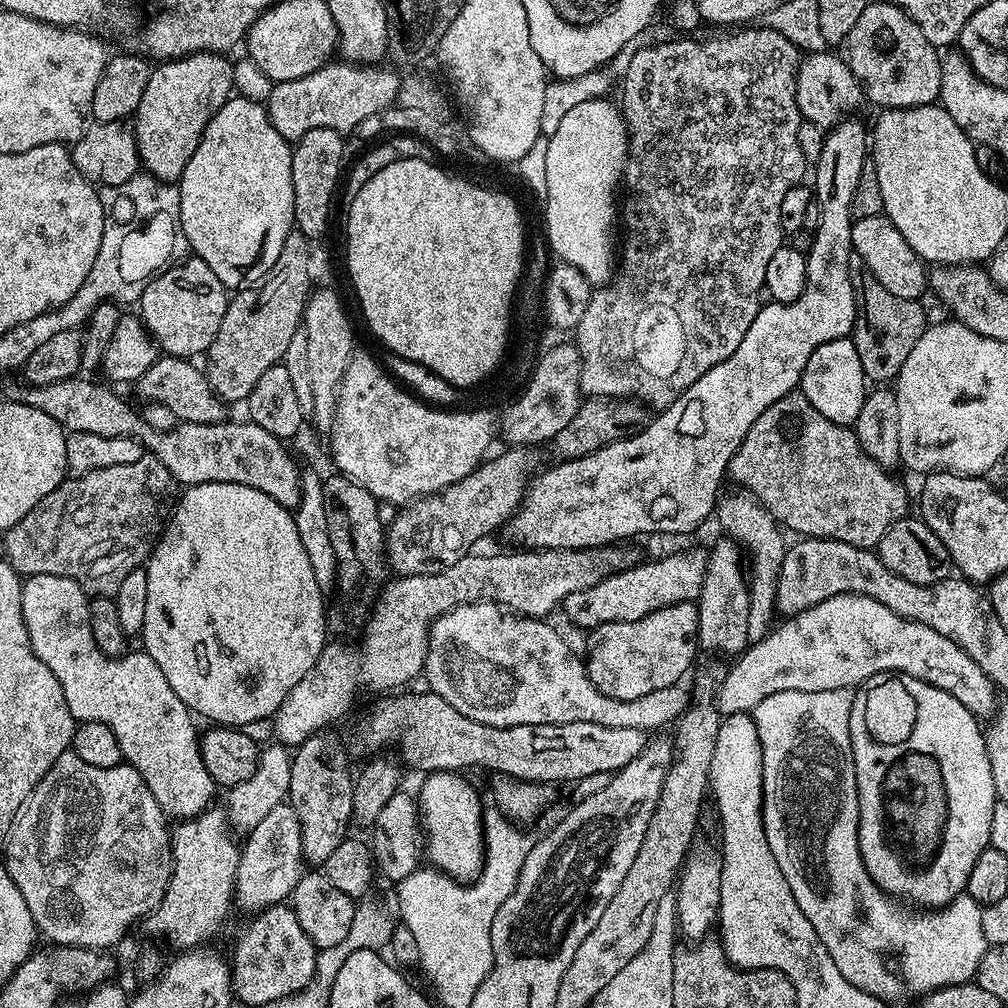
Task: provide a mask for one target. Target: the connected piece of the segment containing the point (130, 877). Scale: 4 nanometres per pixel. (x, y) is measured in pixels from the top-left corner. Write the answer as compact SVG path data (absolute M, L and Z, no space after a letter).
M73 750L62 754L54 766L42 778L42 782L28 797L28 803L24 805L21 813L12 826L12 832L8 835L6 845L8 857L2 860L3 867L8 869L10 878L14 878L14 884L18 890L22 890L22 898L26 898L26 906L30 906L30 914L36 923L36 931L44 936L53 945L61 948L95 948L97 950L112 950L112 947L127 934L128 928L141 923L162 902L162 898L168 889L168 883L172 877L172 837L170 824L163 810L154 802L154 794L148 792L146 782L142 782L142 774L134 770L130 765L121 762L110 769L84 762Z

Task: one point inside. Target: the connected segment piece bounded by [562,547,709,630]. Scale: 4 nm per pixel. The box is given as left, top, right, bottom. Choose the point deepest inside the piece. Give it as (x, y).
(625, 596)

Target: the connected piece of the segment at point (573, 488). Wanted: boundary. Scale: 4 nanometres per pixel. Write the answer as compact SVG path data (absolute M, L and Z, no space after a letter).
M845 118L832 128L827 129L824 145L822 146L822 158L818 158L818 162L814 165L814 172L816 172L814 202L818 206L818 210L822 210L822 222L818 222L812 248L806 253L808 257L808 277L800 297L789 304L765 303L761 307L760 313L754 318L754 322L750 322L750 330L746 330L746 338L742 338L738 350L734 350L734 354L730 354L730 358L726 358L726 362L718 362L718 366L706 370L706 374L702 374L702 378L698 378L698 382L694 382L694 386L690 386L684 391L669 408L657 411L641 432L622 438L610 446L602 446L602 450L594 450L582 458L560 460L556 462L553 468L546 469L544 473L541 471L529 483L528 491L524 493L524 500L520 503L520 509L513 514L506 524L506 530L512 535L513 542L516 543L513 545L523 546L528 550L602 548L615 545L617 542L624 542L620 540L628 540L631 536L644 536L647 532L692 532L707 516L711 517L713 515L718 497L722 492L720 483L726 480L730 462L734 458L738 446L742 446L746 434L750 434L750 426L754 426L754 422L758 422L758 414L762 414L762 410L774 406L774 402L778 402L778 398L799 389L800 379L806 370L806 362L810 362L810 354L814 354L814 350L818 350L818 346L822 346L826 342L851 337L852 328L856 325L856 295L854 294L854 286L850 282L850 258L854 254L852 251L852 225L854 223L852 203L854 202L854 190L858 190L858 178L862 178L862 166L869 163L870 160L870 132L866 124L864 128L862 121L852 119L856 118Z

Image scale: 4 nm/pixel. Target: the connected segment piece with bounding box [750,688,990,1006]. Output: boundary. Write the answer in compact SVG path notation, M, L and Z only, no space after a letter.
M850 688L779 692L770 694L770 698L752 709L750 716L756 719L754 726L762 742L764 829L770 850L782 869L782 878L790 885L794 902L798 902L798 910L818 930L822 946L830 950L830 958L842 970L842 978L892 1006L895 1000L912 1000L915 996L916 1000L939 988L971 981L990 946L986 934L982 934L983 907L967 894L942 908L913 910L882 891L870 878L858 846L860 811L850 742L853 695Z

